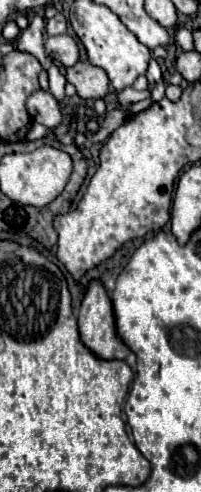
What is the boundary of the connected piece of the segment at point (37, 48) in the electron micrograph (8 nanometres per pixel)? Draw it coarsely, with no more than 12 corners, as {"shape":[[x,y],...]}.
{"shape":[[36,16],[16,38],[16,48],[36,56],[44,70],[44,18]]}

